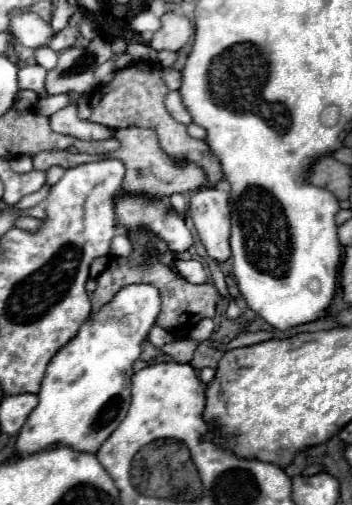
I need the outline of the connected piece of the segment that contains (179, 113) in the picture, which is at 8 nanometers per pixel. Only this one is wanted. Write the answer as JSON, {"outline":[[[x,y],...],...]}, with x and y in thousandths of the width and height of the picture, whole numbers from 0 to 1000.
{"outline":[[[486,180],[486,184],[474,188],[469,208],[474,208],[474,220],[480,220],[509,244],[537,248],[537,244],[548,240],[543,228],[537,228],[537,220],[531,220],[526,208],[520,208],[520,196],[514,196],[514,184],[509,184],[509,180]]]}

